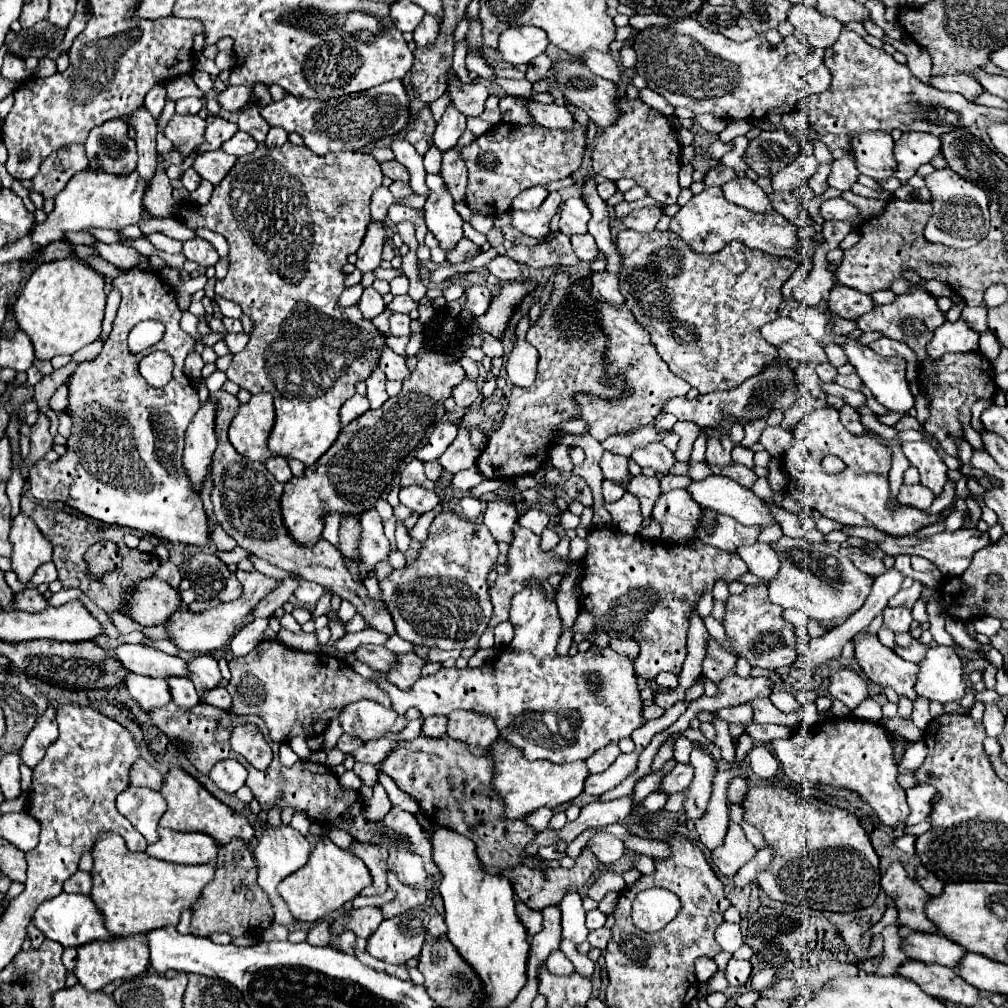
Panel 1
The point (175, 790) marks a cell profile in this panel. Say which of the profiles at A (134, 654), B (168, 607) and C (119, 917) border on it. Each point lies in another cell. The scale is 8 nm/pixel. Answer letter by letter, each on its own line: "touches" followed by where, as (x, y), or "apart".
A: apart
B: apart
C: apart

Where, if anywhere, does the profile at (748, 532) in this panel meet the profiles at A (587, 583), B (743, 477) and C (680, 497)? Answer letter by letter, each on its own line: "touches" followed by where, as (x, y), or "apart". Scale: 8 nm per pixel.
A: touches (713, 547)
B: apart
C: touches (697, 523)

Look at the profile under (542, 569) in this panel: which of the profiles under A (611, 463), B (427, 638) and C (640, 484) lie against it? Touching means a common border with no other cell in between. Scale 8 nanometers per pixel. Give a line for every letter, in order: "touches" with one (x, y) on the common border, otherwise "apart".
A: apart
B: touches (492, 607)
C: apart

